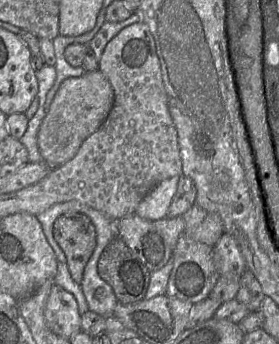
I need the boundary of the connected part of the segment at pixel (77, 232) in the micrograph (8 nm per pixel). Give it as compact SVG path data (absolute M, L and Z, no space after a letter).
M67 212L55 220L53 236L66 256L73 281L80 285L85 266L96 247L93 223L85 214Z

